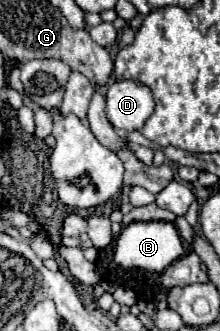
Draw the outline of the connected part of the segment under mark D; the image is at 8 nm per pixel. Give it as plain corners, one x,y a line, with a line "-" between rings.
134,80
114,82
106,92
106,116
116,130
140,130
154,112
152,92

